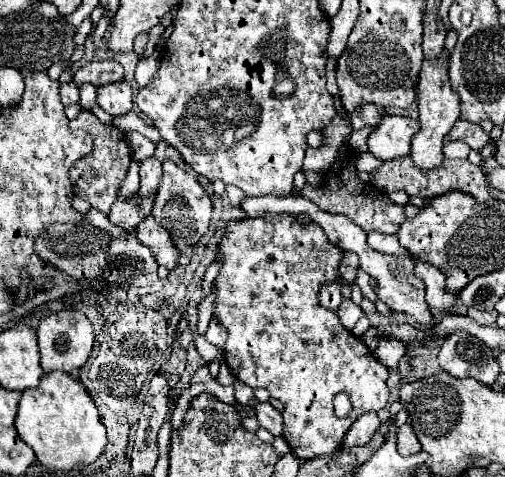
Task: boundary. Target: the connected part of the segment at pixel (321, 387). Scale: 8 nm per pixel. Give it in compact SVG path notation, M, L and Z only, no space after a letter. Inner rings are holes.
M263 216L263 218L243 218L243 220L237 220L237 222L229 222L227 224L227 232L223 234L221 242L219 242L219 262L221 262L221 268L219 268L219 274L215 278L215 286L217 286L217 296L215 296L215 304L213 304L213 318L227 330L227 346L225 346L225 362L227 366L231 368L231 372L245 384L249 384L251 388L265 388L271 398L277 398L283 402L283 438L285 442L289 444L291 452L299 458L299 460L311 460L315 456L321 456L321 454L333 454L337 452L337 448L341 446L343 442L343 436L345 432L349 430L349 426L365 412L379 412L381 408L387 406L387 398L389 398L389 388L387 388L387 368L373 356L373 352L357 338L353 336L349 330L345 330L337 318L335 312L327 310L321 306L319 302L319 292L323 288L323 284L333 284L333 266L339 268L341 264L341 258L343 258L343 250L339 246L331 246L331 242L325 238L325 232L323 229L315 224L309 223L297 224L297 220L293 216ZM339 392L345 392L353 404L353 412L345 418L337 418L335 416L335 410L333 410L333 398L339 394Z

